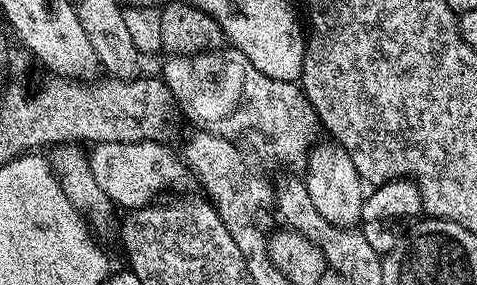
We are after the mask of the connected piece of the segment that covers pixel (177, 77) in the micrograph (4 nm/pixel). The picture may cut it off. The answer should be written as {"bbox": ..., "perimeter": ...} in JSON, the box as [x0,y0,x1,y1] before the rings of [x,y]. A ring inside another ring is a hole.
{"bbox":[162,48,318,162],"perimeter":[[[217,48],[209,50],[207,54],[172,56],[167,60],[169,62],[162,71],[164,83],[176,97],[179,109],[184,112],[189,110],[201,131],[224,137],[245,151],[253,150],[254,153],[265,154],[268,158],[281,158],[284,162],[305,161],[306,155],[317,141],[318,119],[310,100],[296,82],[274,80],[258,72],[258,68],[254,68],[254,64],[250,64],[250,60],[246,60],[240,50],[231,48]]]}

